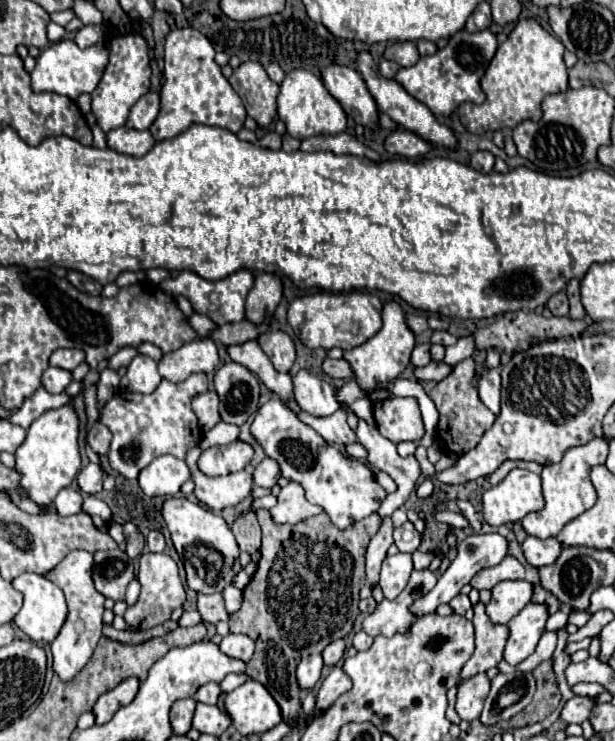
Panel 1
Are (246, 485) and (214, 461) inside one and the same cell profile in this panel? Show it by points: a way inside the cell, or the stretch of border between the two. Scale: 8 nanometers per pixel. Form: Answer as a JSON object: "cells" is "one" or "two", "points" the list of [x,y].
{"cells":"two","points":[[203,451],[202,456],[200,456],[200,459],[197,461],[197,467],[206,476],[227,476],[228,474],[239,472],[240,470],[250,470]]}

